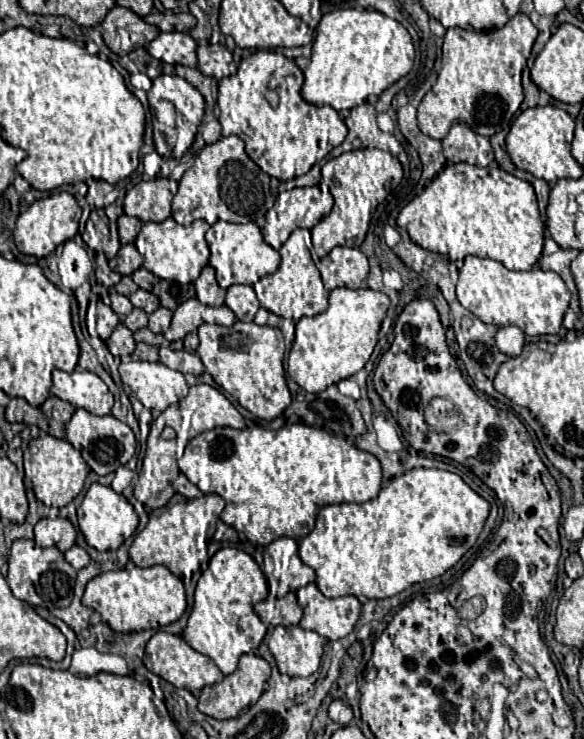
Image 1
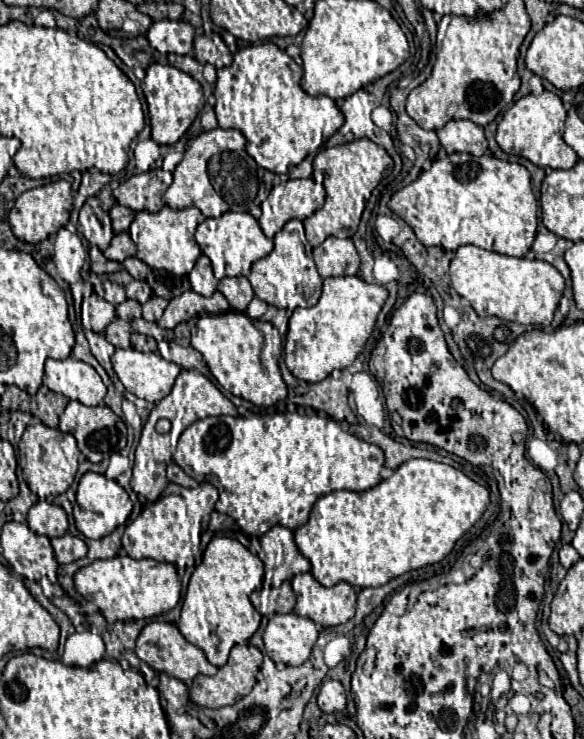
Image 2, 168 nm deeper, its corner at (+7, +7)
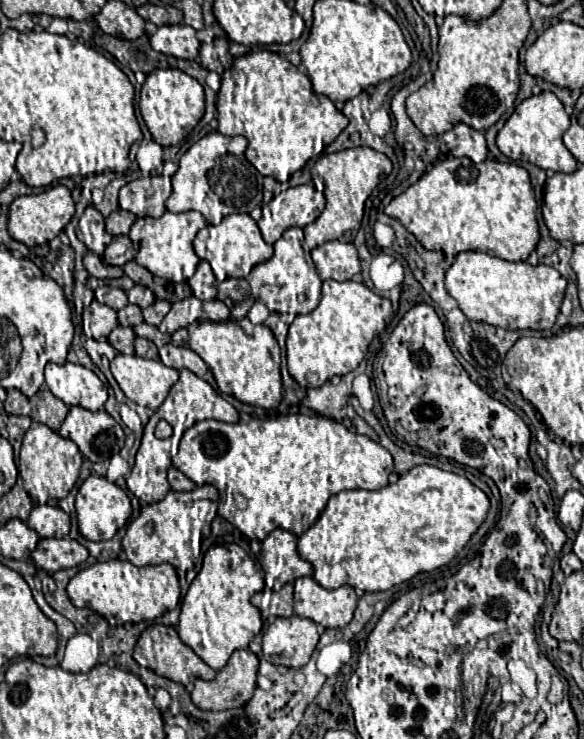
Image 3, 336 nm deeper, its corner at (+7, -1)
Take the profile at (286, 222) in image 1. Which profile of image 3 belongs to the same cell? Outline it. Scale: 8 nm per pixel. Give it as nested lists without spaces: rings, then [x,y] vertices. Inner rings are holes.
[[[318,176],[308,184],[282,191],[268,205],[262,206],[262,219],[258,221],[258,227],[264,241],[278,241],[286,229],[300,229],[300,241],[303,241],[303,229],[297,227],[306,227],[316,221],[324,211],[324,203],[324,181]]]

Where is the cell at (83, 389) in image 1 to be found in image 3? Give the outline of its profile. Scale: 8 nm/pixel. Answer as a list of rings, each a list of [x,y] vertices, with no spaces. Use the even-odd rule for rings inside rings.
[[[68,361],[64,365],[46,365],[46,385],[68,407],[80,405],[88,411],[98,411],[108,399],[108,391],[94,371]]]

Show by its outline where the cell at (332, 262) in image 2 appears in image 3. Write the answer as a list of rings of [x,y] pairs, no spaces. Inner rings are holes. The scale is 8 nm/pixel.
[[[328,241],[312,251],[312,259],[320,279],[324,281],[326,279],[346,281],[360,273],[360,259],[352,243]]]

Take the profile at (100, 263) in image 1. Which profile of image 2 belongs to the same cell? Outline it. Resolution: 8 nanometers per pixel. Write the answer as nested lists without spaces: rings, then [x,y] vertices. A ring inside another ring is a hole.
[[[96,246],[90,247],[89,258],[92,261],[92,271],[98,273],[98,275],[108,275],[108,273],[114,273],[114,271],[120,269],[120,263],[108,261],[103,252]]]

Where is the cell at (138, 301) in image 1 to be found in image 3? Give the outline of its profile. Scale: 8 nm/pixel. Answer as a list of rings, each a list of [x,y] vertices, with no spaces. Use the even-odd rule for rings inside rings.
[[[134,285],[130,291],[128,291],[128,301],[138,305],[140,309],[146,309],[148,305],[152,305],[156,301],[154,293],[148,289],[148,287],[142,287],[142,285]]]

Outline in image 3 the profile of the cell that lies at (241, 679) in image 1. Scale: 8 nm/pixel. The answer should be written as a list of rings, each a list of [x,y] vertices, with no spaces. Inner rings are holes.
[[[250,649],[232,653],[228,665],[218,671],[216,679],[196,679],[192,701],[206,711],[224,711],[248,703],[256,689],[258,657]]]

